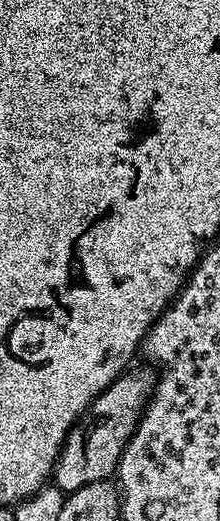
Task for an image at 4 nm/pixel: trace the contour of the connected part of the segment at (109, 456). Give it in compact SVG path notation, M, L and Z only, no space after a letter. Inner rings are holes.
M131 368L120 374L109 388L101 391L87 413L68 434L53 471L54 485L61 489L64 495L73 493L77 488L85 488L85 484L110 479L118 471L121 456L141 416L147 411L151 395L155 393L156 371L135 369Z

